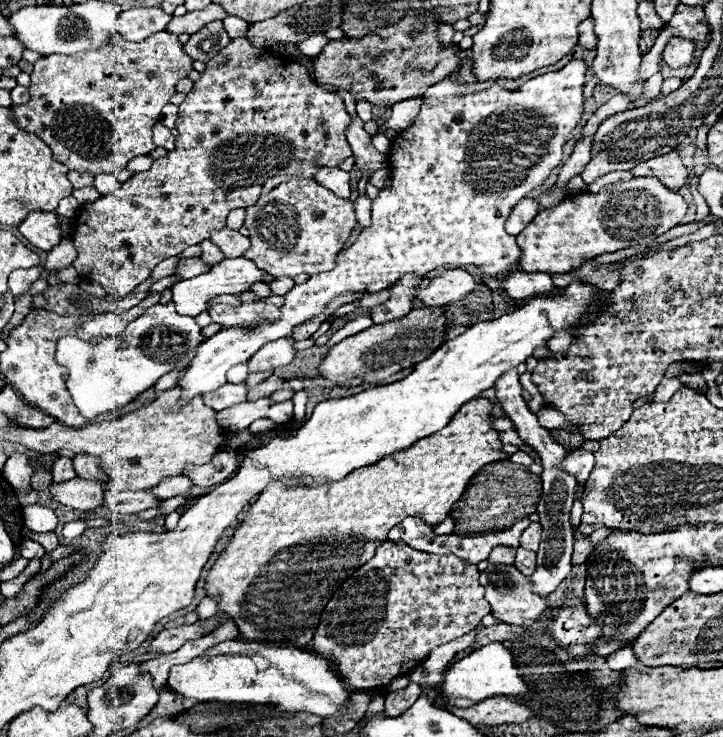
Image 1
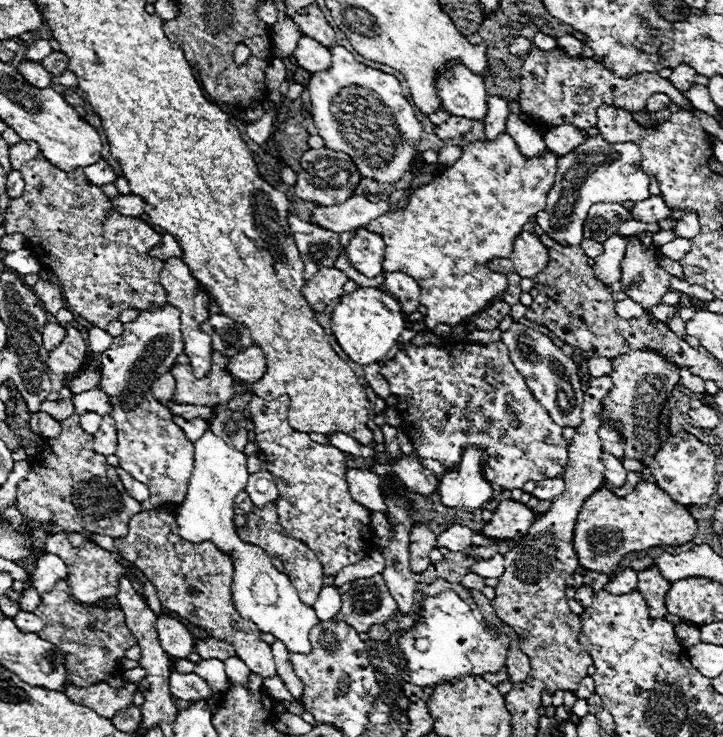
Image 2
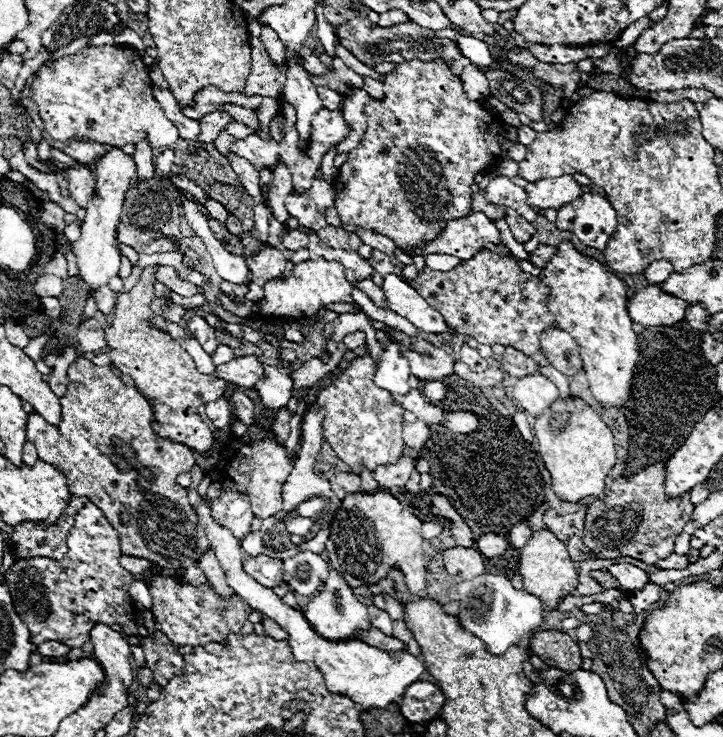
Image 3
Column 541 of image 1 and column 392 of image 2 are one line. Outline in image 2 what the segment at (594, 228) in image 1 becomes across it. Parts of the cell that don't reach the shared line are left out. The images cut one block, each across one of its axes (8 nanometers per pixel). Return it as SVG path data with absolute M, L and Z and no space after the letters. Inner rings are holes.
M500 134L496 140L472 142L464 146L462 156L454 166L444 168L430 184L418 188L410 196L410 202L404 210L386 212L366 226L370 232L382 236L386 244L382 262L384 272L404 272L412 276L422 290L420 302L428 308L426 329L419 332L404 330L398 339L399 343L408 343L417 334L428 334L438 324L456 326L468 316L480 312L490 300L506 290L508 276L488 270L486 262L492 258L510 256L514 236L522 232L522 226L536 216L536 212L546 208L546 194L554 184L556 160L558 156L552 152L536 158L524 158L508 134Z

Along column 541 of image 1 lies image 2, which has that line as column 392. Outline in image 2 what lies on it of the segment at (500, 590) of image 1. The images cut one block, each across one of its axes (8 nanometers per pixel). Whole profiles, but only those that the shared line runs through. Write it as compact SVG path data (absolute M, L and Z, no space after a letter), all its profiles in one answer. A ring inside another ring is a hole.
M376 574L350 584L350 590L342 594L342 608L334 620L350 624L356 632L368 632L372 624L386 624L396 610L398 604L388 592L382 574Z

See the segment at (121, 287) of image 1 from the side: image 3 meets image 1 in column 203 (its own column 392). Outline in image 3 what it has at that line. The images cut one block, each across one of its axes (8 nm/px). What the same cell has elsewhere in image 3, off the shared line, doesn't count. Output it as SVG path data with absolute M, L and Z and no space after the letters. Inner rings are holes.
M442 60L436 62L400 62L394 72L382 82L386 98L382 102L370 100L366 104L366 134L364 140L350 150L348 160L334 182L334 208L346 232L366 228L390 238L398 248L424 248L436 240L450 218L464 218L470 212L470 186L478 170L488 168L500 160L500 130L502 124L494 114L480 108L476 100L466 98L462 80L456 78Z

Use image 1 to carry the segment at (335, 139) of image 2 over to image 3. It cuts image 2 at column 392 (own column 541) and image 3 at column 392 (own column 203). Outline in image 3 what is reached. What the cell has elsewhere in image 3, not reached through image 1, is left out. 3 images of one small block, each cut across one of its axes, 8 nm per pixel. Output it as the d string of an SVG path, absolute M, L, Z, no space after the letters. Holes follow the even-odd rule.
M390 344L384 354L382 354L382 362L378 364L378 370L376 370L376 384L392 394L400 394L404 396L410 386L408 386L408 378L410 378L410 366L408 366L408 360L404 360L400 356L400 350L398 350L398 344Z

